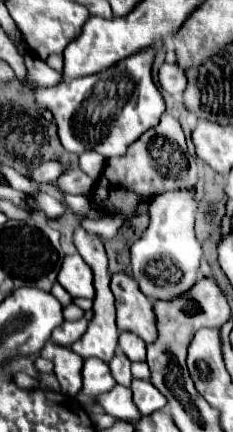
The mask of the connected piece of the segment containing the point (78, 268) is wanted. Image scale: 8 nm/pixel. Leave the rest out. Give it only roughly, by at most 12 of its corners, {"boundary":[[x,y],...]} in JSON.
{"boundary":[[65,256],[57,282],[73,298],[95,296],[93,272],[79,256]]}

